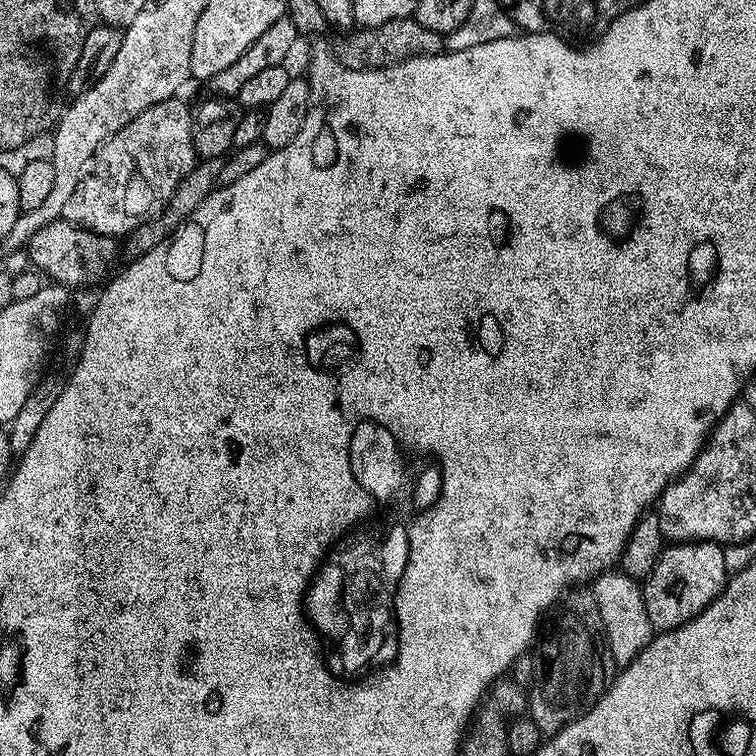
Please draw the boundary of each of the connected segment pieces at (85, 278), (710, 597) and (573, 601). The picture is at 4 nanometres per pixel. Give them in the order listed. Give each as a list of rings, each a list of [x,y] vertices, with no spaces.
[[[61,218],[50,222],[50,226],[42,226],[42,230],[38,230],[38,234],[34,234],[34,238],[28,240],[26,251],[33,269],[41,268],[52,279],[49,281],[75,290],[83,284],[103,285],[113,275],[116,244],[117,241],[113,237],[92,232]]]
[[[710,540],[669,543],[642,584],[646,614],[650,614],[653,629],[669,632],[671,628],[690,622],[723,592],[729,579],[721,545]]]
[[[568,590],[561,595],[560,599],[544,613],[542,623],[539,625],[536,639],[530,649],[531,656],[534,659],[534,674],[530,687],[527,689],[528,694],[528,711],[527,715],[537,724],[538,730],[543,734],[555,734],[561,732],[570,722],[574,722],[579,716],[583,716],[599,702],[601,696],[604,695],[606,687],[606,679],[604,680],[604,660],[606,661],[604,623],[602,622],[602,614],[598,614],[598,602],[594,602],[591,591],[576,592],[580,590]]]

